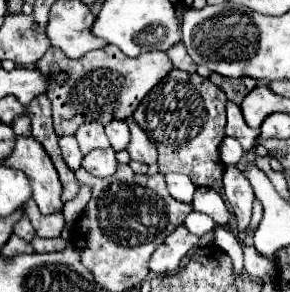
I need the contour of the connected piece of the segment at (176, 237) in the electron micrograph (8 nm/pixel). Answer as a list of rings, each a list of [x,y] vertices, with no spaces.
[[[180,225],[164,239],[164,243],[160,243],[154,249],[148,261],[148,269],[154,273],[172,273],[178,269],[182,257],[192,247],[206,247],[212,241],[214,241],[214,231],[208,231],[202,237],[198,237],[198,235],[192,235],[186,229],[186,225]]]

